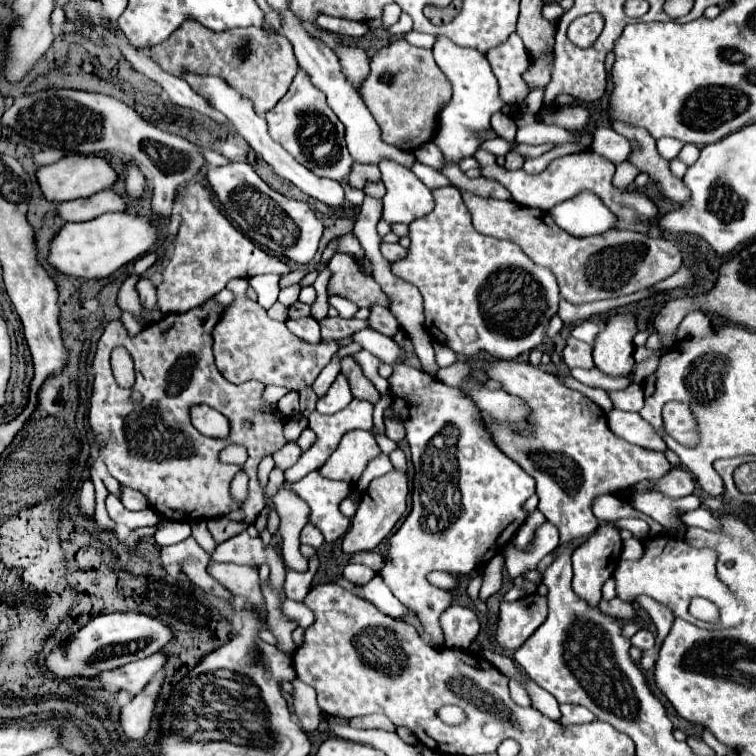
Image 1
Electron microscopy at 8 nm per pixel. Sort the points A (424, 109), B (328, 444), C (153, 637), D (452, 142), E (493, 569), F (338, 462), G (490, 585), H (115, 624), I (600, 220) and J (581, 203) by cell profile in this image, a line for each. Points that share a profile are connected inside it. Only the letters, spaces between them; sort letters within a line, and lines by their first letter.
A
B
C H
D
E G
F
I J

